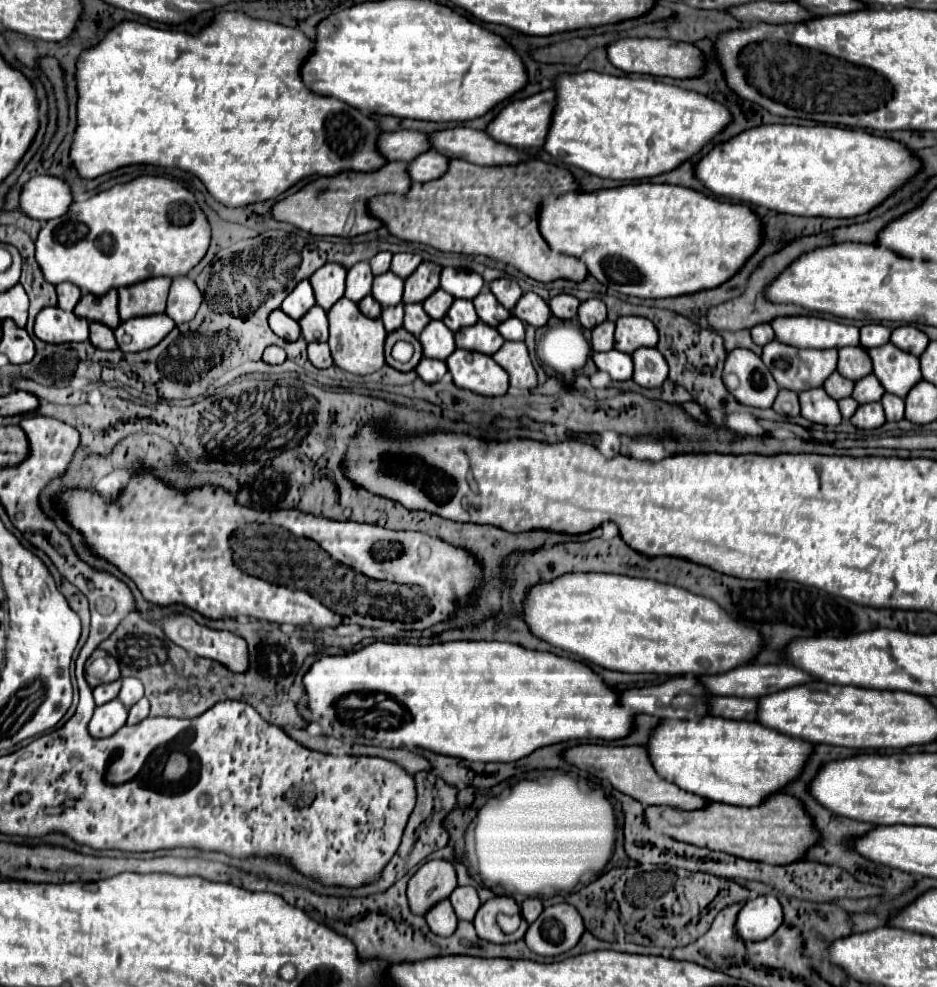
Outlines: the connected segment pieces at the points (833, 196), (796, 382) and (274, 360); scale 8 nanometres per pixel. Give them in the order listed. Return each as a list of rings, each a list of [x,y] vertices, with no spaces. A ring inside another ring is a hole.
[[[770,124],[752,127],[728,141],[716,143],[694,165],[694,175],[716,197],[728,197],[730,201],[804,217],[854,217],[868,213],[872,207],[882,203],[898,185],[916,175],[918,169],[920,161],[902,143],[874,137],[866,131],[840,129],[825,124]]]
[[[770,341],[762,347],[764,365],[770,369],[776,383],[784,389],[800,393],[804,389],[822,387],[822,383],[836,371],[836,349],[804,349],[798,351],[798,361],[790,359],[790,363],[782,365],[780,359],[792,357],[786,347],[788,345],[778,341]]]
[[[270,345],[270,347],[266,347],[266,351],[264,351],[264,361],[270,363],[270,365],[284,363],[284,361],[286,361],[286,353],[284,353],[284,349],[280,349],[280,347],[276,347],[276,345]]]

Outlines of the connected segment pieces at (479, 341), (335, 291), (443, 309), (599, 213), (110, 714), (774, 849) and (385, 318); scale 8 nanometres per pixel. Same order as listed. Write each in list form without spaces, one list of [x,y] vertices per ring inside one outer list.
[[[480,321],[456,331],[454,339],[456,339],[458,349],[478,351],[484,355],[496,353],[500,349],[500,345],[504,343],[504,337],[494,327],[488,327],[486,323],[480,323]]]
[[[336,263],[322,265],[310,277],[310,285],[314,289],[316,303],[322,309],[328,311],[344,295],[344,279],[346,279],[346,269],[342,265],[336,265]]]
[[[438,289],[422,303],[422,307],[432,319],[442,319],[448,313],[452,301],[454,301],[454,297],[450,293],[446,293],[444,289]]]
[[[630,183],[544,199],[540,235],[552,251],[572,257],[582,257],[594,247],[596,257],[588,259],[590,275],[600,277],[602,285],[618,293],[642,299],[678,297],[718,287],[762,241],[760,219],[752,209],[668,183]]]
[[[114,699],[106,705],[100,705],[100,707],[96,707],[94,717],[90,721],[90,735],[92,737],[110,737],[126,723],[126,717],[128,717],[128,711],[118,699]]]
[[[774,793],[756,807],[736,807],[736,805],[708,801],[706,807],[696,811],[682,811],[680,815],[682,815],[682,823],[670,825],[660,817],[658,811],[654,811],[654,807],[646,807],[644,811],[648,827],[658,829],[660,833],[676,841],[724,851],[728,855],[744,857],[750,861],[786,865],[802,859],[804,851],[818,839],[816,829],[812,827],[812,819],[804,813],[798,799],[784,793]]]
[[[394,305],[394,307],[382,309],[380,319],[382,319],[382,323],[384,323],[384,327],[386,327],[388,333],[392,333],[392,331],[396,331],[396,329],[402,327],[402,317],[404,317],[402,307],[404,307],[404,305]]]

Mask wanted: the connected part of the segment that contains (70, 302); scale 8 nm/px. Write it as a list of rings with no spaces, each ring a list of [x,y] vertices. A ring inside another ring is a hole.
[[[74,283],[56,285],[56,293],[58,293],[58,307],[64,311],[72,311],[80,301],[80,289]]]

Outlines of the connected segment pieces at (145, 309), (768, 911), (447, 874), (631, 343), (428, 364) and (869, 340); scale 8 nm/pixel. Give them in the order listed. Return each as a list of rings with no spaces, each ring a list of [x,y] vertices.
[[[152,277],[130,287],[118,289],[120,319],[132,319],[140,315],[154,315],[166,309],[166,297],[170,289],[170,277]]]
[[[774,895],[750,899],[738,913],[734,933],[744,943],[764,941],[782,925],[782,907]]]
[[[428,861],[408,881],[408,905],[414,915],[424,917],[432,905],[448,899],[456,887],[456,871],[450,861]]]
[[[620,317],[616,321],[616,341],[614,349],[622,353],[634,353],[638,347],[656,347],[658,331],[646,317]]]
[[[424,357],[424,359],[418,363],[418,367],[416,367],[418,377],[420,377],[422,381],[426,381],[426,383],[436,383],[436,381],[440,381],[446,371],[448,371],[448,369],[446,369],[446,363],[444,363],[444,361],[436,361],[436,359],[428,359],[428,357]]]
[[[878,323],[864,325],[860,329],[860,345],[862,347],[880,347],[890,341],[890,329]]]

